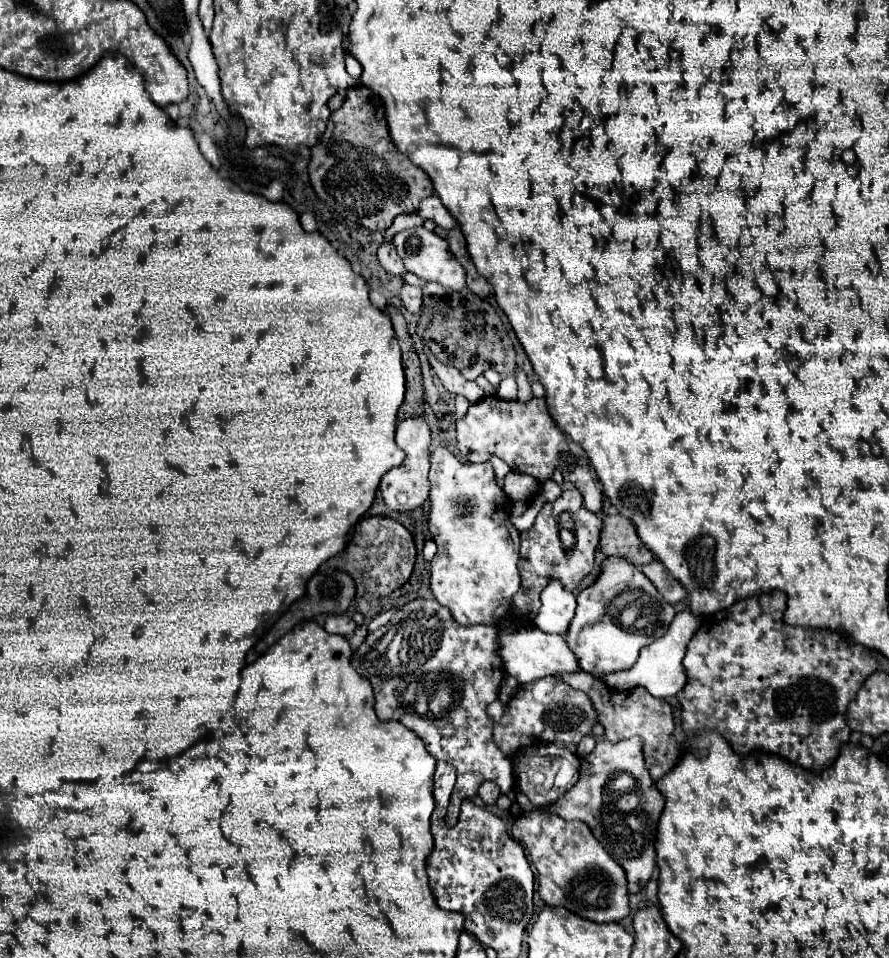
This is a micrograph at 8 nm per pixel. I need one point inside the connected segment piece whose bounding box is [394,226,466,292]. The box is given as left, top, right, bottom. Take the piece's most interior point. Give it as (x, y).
(424, 253)

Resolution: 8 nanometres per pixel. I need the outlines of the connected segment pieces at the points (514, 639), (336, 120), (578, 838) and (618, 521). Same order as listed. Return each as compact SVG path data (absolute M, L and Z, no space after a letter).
M508 624L508 628L502 628L498 632L498 640L500 640L498 654L502 656L504 668L520 684L528 684L544 676L560 676L564 672L580 670L578 660L574 660L574 654L568 650L566 640L558 634L542 632L540 628L536 628L536 624L530 628L514 628L514 632L512 632L512 624Z
M354 86L348 90L344 104L330 116L324 134L320 136L318 144L310 150L308 162L310 182L316 194L342 218L364 226L370 232L384 232L390 228L398 214L410 214L418 210L420 200L434 194L430 178L410 162L402 152L396 150L388 136L388 126L384 120L384 106L382 100L368 90L366 86Z
M532 810L518 816L510 832L536 866L538 894L548 906L564 906L576 916L594 922L620 922L630 914L626 872L610 858L586 824L566 822L558 814Z
M606 516L600 532L600 548L606 556L620 556L634 566L644 566L654 560L654 554L642 544L636 528L624 516Z

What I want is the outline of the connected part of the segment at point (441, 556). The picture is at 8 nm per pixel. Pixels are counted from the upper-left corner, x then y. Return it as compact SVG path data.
M440 446L430 456L432 468L430 468L430 534L432 540L438 544L438 554L432 560L432 576L430 576L430 588L434 592L434 598L446 606L454 620L462 626L472 624L494 624L498 626L506 612L510 610L510 600L520 588L520 574L518 574L518 532L510 528L508 514L512 508L512 502L506 498L502 488L496 484L494 470L488 462L484 464L462 464L454 458L452 452L448 452L444 446Z

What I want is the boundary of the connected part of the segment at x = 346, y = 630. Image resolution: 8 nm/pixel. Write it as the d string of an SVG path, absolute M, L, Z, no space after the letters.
M332 614L326 618L326 624L324 624L326 632L332 632L332 634L342 634L342 636L352 636L352 632L356 630L356 622L352 618L348 618L346 614Z

